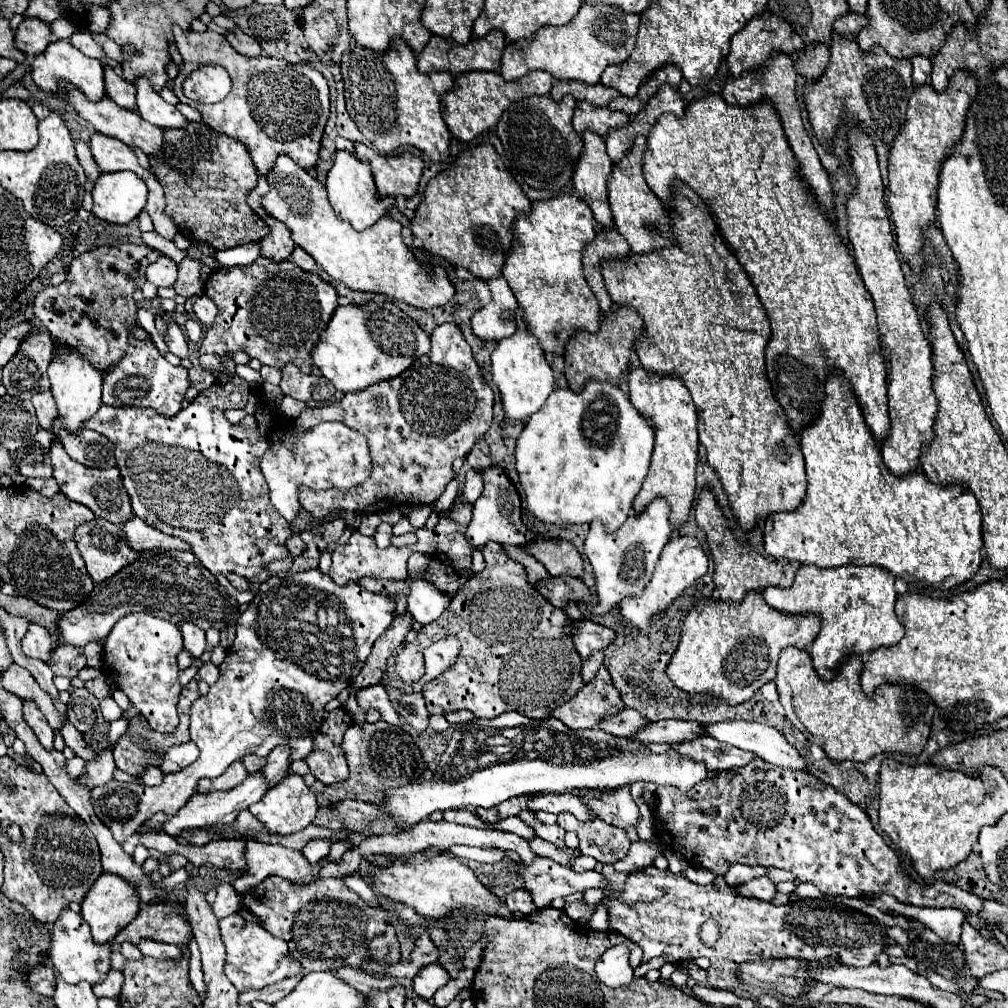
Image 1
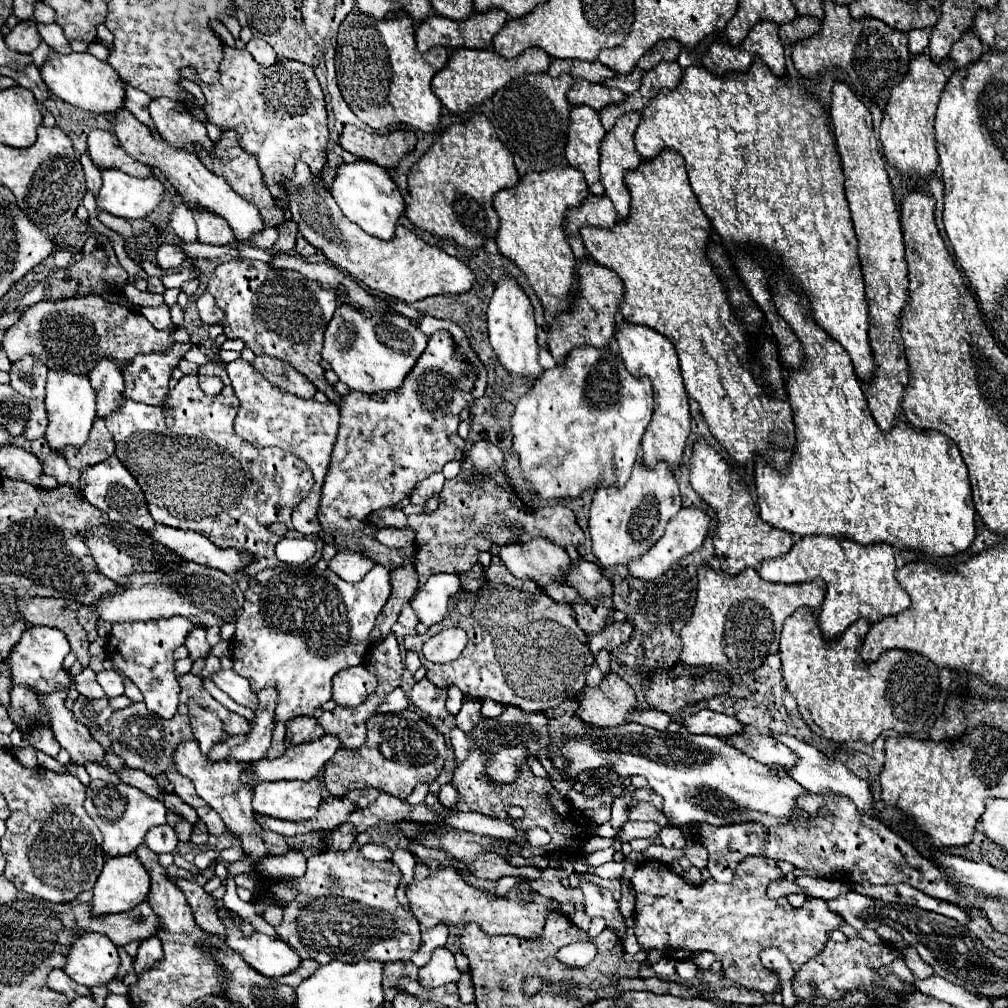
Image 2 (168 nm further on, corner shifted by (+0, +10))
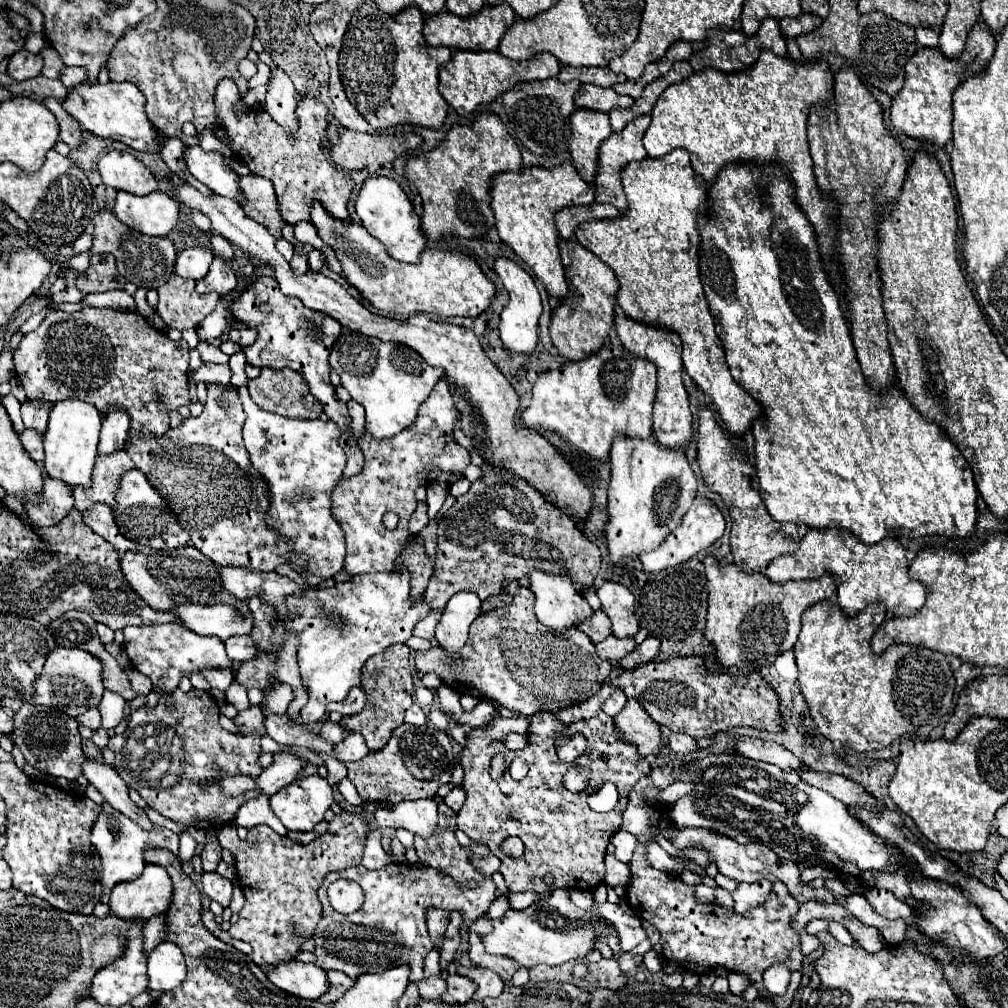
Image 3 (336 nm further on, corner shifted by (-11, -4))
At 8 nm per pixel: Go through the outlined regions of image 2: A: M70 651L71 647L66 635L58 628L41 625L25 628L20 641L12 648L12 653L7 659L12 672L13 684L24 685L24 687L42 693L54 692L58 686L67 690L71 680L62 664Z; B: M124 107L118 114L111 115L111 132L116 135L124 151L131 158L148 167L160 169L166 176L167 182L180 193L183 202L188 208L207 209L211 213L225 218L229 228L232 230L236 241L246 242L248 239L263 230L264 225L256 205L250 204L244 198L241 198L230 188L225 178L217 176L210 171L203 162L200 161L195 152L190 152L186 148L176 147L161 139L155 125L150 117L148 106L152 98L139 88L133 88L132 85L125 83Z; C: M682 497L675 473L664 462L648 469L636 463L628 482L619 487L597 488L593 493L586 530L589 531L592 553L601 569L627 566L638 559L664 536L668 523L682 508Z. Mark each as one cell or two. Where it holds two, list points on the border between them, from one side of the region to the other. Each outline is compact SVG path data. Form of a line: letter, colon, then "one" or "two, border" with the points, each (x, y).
A: one
B: two, border (124, 107), (141, 123), (144, 123), (156, 138), (160, 139)
C: one

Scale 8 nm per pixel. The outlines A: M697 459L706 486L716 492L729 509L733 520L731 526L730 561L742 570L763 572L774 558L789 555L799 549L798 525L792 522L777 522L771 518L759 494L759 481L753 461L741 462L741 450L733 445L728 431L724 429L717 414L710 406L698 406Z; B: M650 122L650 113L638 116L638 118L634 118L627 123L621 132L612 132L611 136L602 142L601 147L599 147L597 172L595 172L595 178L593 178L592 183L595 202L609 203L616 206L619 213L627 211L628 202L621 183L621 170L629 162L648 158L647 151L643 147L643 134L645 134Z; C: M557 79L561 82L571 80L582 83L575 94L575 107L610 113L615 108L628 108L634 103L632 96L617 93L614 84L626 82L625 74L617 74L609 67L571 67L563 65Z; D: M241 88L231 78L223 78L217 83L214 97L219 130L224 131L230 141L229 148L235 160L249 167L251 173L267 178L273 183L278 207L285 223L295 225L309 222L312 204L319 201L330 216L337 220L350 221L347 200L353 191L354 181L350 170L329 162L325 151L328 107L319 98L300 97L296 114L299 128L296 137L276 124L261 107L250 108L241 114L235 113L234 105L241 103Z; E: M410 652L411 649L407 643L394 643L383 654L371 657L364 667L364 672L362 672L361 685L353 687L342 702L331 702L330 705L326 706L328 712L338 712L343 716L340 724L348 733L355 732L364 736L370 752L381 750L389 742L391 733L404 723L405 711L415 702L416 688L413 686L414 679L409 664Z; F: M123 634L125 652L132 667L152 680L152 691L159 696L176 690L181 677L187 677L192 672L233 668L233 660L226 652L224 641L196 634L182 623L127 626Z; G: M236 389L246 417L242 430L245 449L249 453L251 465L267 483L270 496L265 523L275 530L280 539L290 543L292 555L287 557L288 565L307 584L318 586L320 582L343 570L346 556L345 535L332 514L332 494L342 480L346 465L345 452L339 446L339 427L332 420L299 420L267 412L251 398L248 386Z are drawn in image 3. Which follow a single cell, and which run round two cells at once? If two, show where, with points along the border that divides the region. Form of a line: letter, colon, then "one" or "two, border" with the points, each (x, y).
A: one
B: one
C: two, border (582, 83), (595, 83), (611, 87)
D: one
E: two, border (360, 686), (365, 695), (365, 705), (356, 713), (343, 717)
F: one
G: one

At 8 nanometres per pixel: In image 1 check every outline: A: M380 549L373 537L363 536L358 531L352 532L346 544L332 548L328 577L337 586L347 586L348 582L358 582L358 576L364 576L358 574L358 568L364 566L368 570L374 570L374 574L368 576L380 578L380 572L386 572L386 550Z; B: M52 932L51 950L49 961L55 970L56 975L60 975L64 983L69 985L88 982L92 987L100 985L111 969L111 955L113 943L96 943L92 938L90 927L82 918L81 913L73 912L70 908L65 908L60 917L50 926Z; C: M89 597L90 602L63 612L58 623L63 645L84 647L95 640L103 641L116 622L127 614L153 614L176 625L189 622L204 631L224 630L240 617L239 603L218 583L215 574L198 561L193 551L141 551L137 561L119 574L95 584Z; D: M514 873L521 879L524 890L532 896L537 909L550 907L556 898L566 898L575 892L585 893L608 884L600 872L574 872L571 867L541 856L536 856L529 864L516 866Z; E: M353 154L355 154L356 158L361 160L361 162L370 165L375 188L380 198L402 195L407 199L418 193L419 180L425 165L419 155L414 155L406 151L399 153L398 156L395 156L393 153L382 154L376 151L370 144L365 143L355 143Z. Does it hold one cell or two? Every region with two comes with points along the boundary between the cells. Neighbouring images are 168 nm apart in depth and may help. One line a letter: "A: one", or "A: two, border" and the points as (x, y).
A: one
B: one
C: one
D: one
E: one

